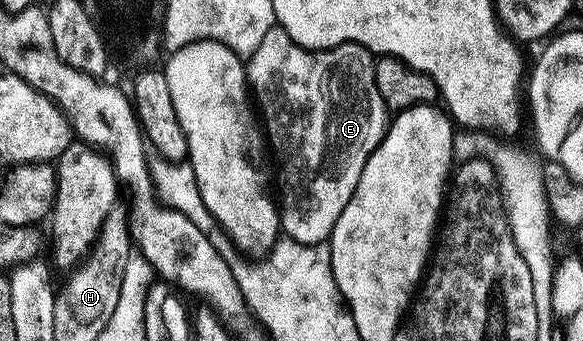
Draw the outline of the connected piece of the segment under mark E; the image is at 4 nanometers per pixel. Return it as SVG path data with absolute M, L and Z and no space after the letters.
M279 26L267 29L261 36L264 37L260 41L255 41L256 49L255 44L251 49L252 57L247 57L246 71L255 107L262 117L267 147L271 155L276 155L274 184L280 187L280 227L287 239L318 244L331 237L338 214L356 189L362 166L366 166L370 154L380 145L390 120L382 94L378 94L376 60L357 42L313 50L296 44Z

